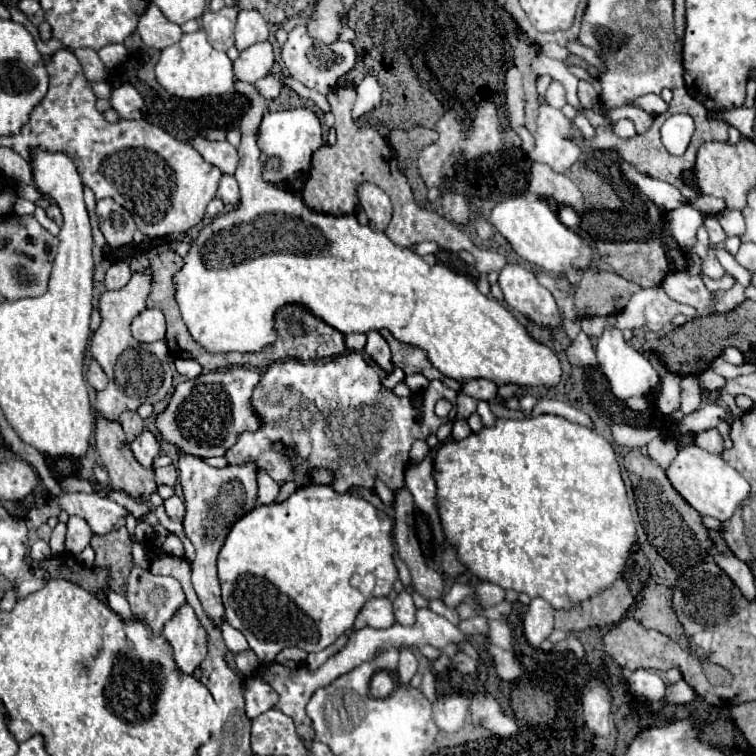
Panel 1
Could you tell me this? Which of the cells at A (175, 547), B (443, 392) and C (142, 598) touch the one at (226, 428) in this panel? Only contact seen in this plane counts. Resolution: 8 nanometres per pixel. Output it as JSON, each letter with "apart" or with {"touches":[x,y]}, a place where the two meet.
{"A":"apart","B":{"touches":[257,414]},"C":"apart"}

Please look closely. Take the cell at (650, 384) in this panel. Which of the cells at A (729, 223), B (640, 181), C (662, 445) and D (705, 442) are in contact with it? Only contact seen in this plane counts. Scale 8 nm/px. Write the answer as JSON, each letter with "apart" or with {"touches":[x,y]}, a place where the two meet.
{"A":"apart","B":"apart","C":"apart","D":"apart"}

